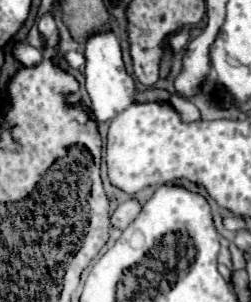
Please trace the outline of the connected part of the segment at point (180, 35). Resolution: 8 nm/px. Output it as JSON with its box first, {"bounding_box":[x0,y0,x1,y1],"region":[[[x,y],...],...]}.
{"bounding_box":[169,30,189,52],"region":[[[179,30],[179,32],[175,32],[173,36],[169,36],[169,48],[171,48],[173,52],[179,52],[187,42],[189,42],[187,30]]]}

